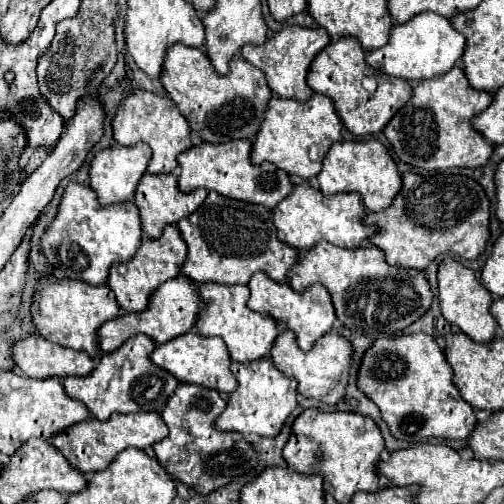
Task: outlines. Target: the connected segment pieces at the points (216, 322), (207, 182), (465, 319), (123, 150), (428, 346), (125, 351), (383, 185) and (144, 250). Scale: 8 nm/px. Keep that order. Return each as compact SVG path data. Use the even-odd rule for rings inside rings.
M202 283L200 297L206 301L206 309L200 313L196 331L206 337L222 337L230 349L232 361L250 363L270 355L276 337L286 329L286 323L278 323L270 315L246 309L248 301L248 287L232 287L232 285L218 285L218 283Z
M248 139L228 141L222 145L212 145L212 143L194 145L178 155L178 163L182 167L182 173L178 177L178 189L190 193L198 187L204 187L208 191L216 191L230 199L260 203L266 205L268 209L274 209L278 201L286 199L294 191L294 183L288 173L282 173L282 169L270 163L254 165L250 161L250 153L252 153L252 141Z
M446 257L438 265L438 291L440 291L440 307L442 315L462 329L466 335L470 335L474 341L492 341L498 333L498 323L494 317L490 317L490 305L494 303L490 291L484 289L482 281L476 277L476 271L464 267L460 261Z
M114 143L110 149L98 151L90 163L90 187L96 191L100 205L134 201L134 187L138 187L138 181L146 173L148 163L150 163L150 147L146 143L138 143L134 147L122 147Z
M412 333L396 339L376 339L362 359L358 387L380 407L390 433L400 441L412 443L426 437L468 439L476 427L474 409L458 393L450 363L432 335Z
M146 335L132 337L120 349L106 353L106 357L100 359L100 363L90 375L66 377L64 389L72 399L82 401L92 417L102 421L106 421L112 413L134 413L134 411L162 413L166 401L180 385L180 381L172 373L166 373L166 369L150 361L150 353L154 349L156 349L156 341L150 341L150 337Z
M338 141L330 147L326 153L326 159L322 161L322 171L318 173L320 191L324 195L336 195L354 191L364 197L364 205L368 211L382 211L390 207L390 199L394 199L402 191L402 177L396 167L396 161L390 157L388 149L376 141Z
M166 225L162 237L144 239L144 243L138 249L138 253L134 255L134 259L130 259L126 263L114 263L110 267L108 287L116 293L116 301L124 311L146 309L154 289L158 289L164 281L178 277L180 265L184 261L186 261L186 243L182 241L176 225Z

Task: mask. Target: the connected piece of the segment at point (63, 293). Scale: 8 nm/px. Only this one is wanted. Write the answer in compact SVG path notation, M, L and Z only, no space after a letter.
M56 279L56 281L42 281L38 283L34 303L32 303L32 319L38 327L40 335L46 341L56 345L86 351L90 357L102 355L98 343L98 329L120 315L120 309L114 301L114 293L106 289L106 285L94 287L84 281L74 279Z

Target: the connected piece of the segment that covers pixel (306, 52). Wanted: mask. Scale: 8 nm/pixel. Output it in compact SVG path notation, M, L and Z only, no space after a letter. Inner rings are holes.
M288 25L282 31L274 33L264 45L246 45L242 49L242 57L250 61L254 67L258 67L262 73L266 73L268 85L274 95L282 99L294 99L294 101L308 101L312 97L312 89L306 83L310 63L316 59L316 55L326 49L330 43L330 35L322 29L308 29L300 25Z

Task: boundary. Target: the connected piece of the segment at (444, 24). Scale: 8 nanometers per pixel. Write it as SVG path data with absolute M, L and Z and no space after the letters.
M426 11L406 23L396 23L390 31L388 45L370 51L366 55L366 61L380 73L416 83L418 79L430 79L448 73L450 67L454 67L462 59L462 49L466 49L466 37L462 37L462 33L458 33L454 25L450 25L450 19Z

